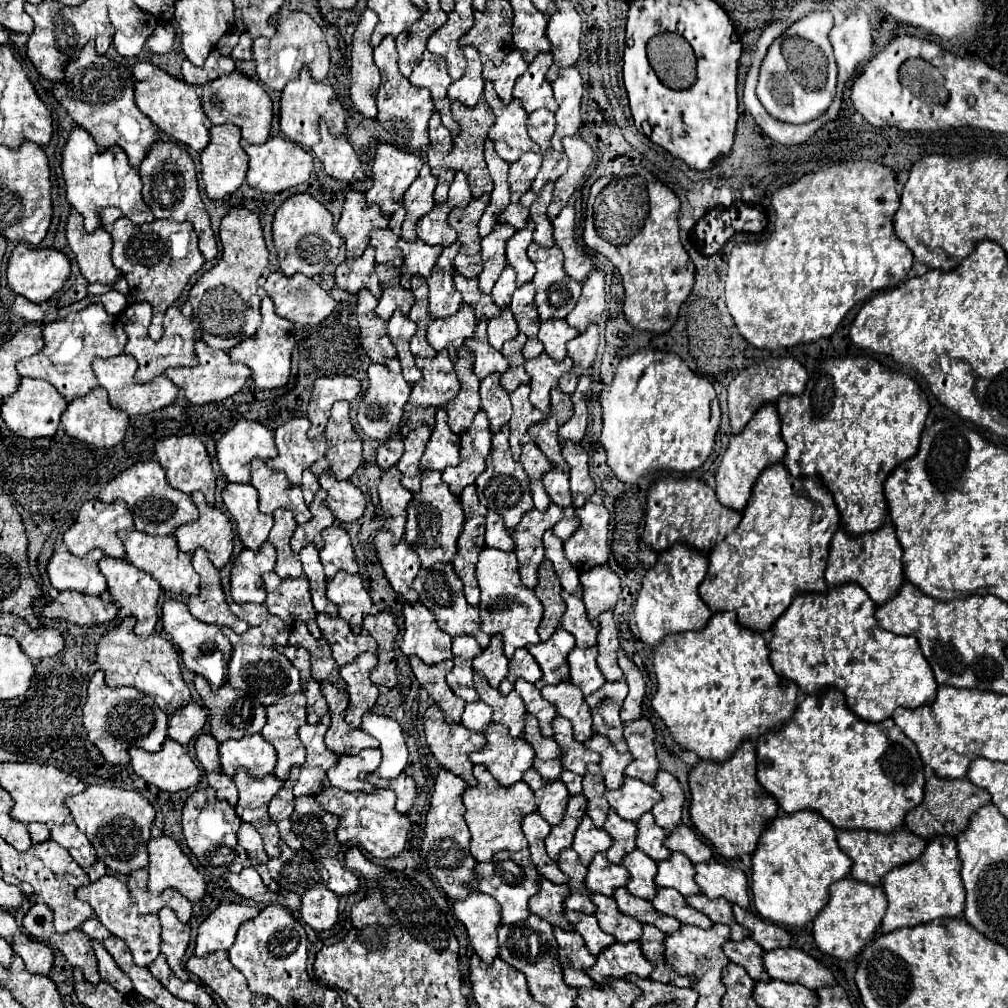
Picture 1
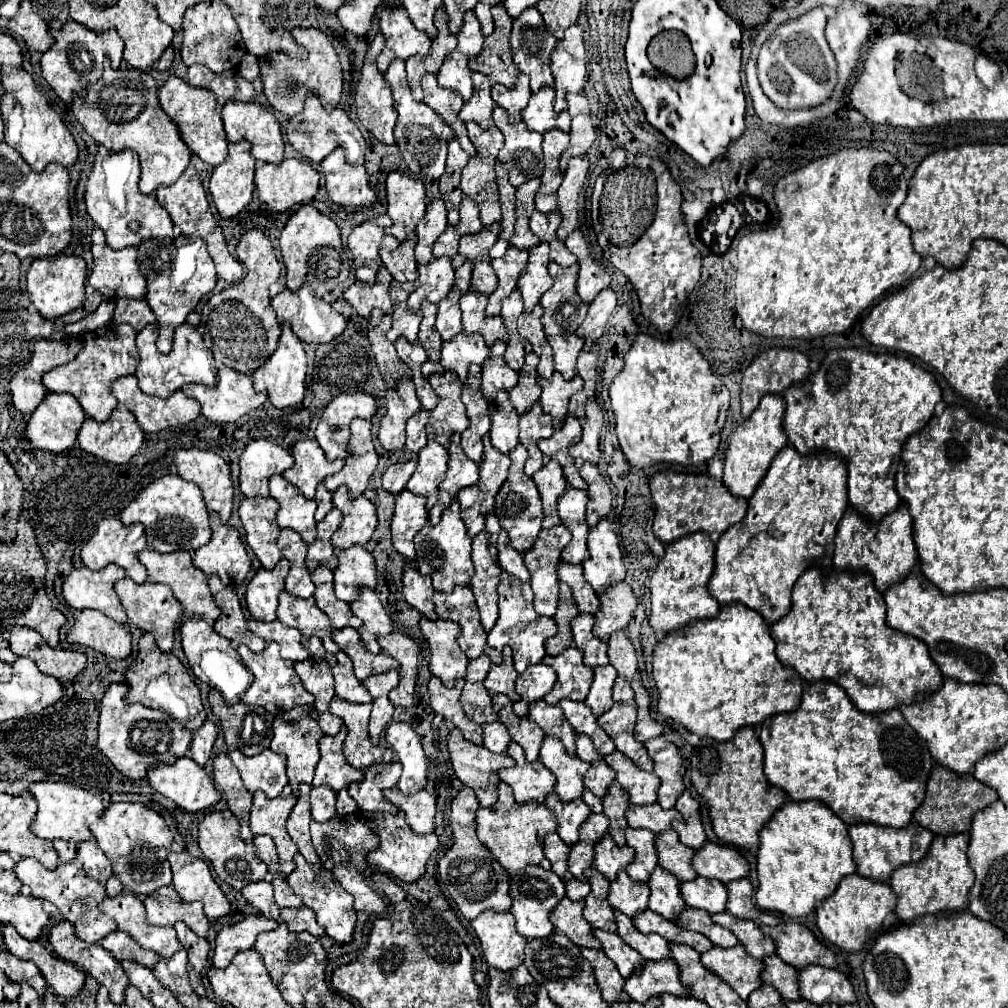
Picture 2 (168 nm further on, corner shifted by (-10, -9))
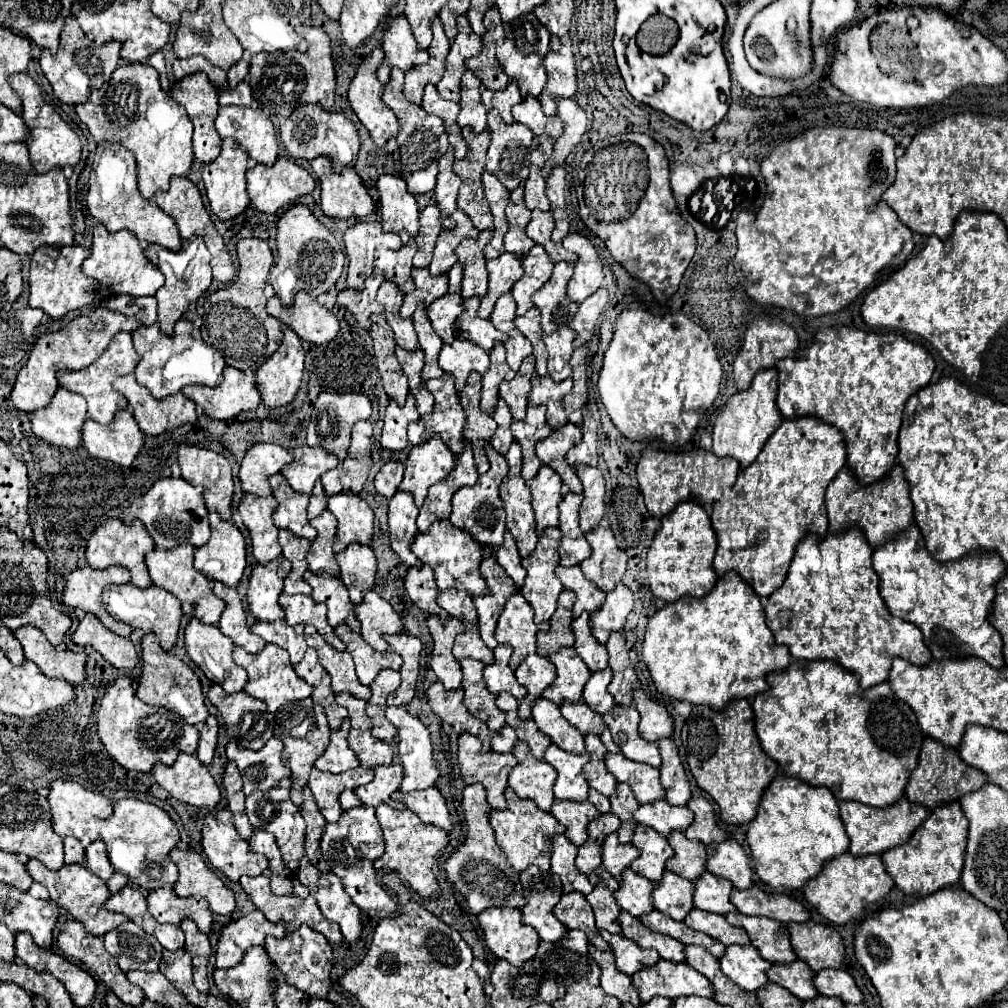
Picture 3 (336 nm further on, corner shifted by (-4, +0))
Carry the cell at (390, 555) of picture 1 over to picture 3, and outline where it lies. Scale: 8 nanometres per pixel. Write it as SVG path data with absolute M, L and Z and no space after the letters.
M410 567L408 575L404 579L404 587L410 595L410 599L428 615L438 615L438 617L446 617L446 613L438 607L436 597L438 597L438 587L434 581L434 573L430 567Z

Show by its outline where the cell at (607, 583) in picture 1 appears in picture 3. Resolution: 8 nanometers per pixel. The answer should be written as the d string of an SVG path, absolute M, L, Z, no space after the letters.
M620 583L620 585L616 585L614 591L610 591L606 595L606 601L604 601L602 609L598 609L596 613L590 615L592 633L602 645L606 645L608 635L612 631L622 631L624 629L626 617L632 611L632 605L634 605L632 591L624 583Z

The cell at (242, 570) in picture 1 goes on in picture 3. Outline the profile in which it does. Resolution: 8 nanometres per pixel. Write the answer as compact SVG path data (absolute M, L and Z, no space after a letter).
M276 557L268 565L256 565L248 585L248 605L258 621L284 619L278 597L284 587L284 579L290 573L290 561Z

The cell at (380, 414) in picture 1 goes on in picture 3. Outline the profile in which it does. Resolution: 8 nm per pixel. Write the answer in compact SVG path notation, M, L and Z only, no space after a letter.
M408 395L404 407L400 407L396 401L390 401L386 415L384 415L384 429L382 429L380 445L392 453L404 451L408 447L406 429L410 423L414 423L418 419L420 419L420 415L416 411L416 403L414 403L412 395Z

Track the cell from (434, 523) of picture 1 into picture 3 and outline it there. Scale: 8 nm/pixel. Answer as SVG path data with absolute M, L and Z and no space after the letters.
M436 521L428 533L418 533L416 541L412 545L412 551L416 557L428 565L434 571L436 585L440 591L446 589L464 589L470 595L486 595L490 593L482 573L480 573L480 561L482 557L482 545L476 543L468 533L456 529L448 521Z

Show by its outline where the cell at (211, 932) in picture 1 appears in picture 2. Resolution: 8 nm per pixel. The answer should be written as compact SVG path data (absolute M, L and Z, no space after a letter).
M246 916L240 922L222 928L216 936L212 966L214 968L226 968L236 952L250 950L260 932L274 930L276 926L278 926L276 920L270 920L264 916Z

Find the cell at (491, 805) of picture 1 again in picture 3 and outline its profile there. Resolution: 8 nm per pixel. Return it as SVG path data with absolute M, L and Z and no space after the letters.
M506 789L506 801L508 809L506 811L492 811L490 813L490 823L496 833L496 843L504 849L510 865L516 871L524 871L530 865L536 865L542 871L550 871L550 845L552 845L552 835L564 833L564 825L552 817L552 813L540 811L532 799L520 799L512 789Z

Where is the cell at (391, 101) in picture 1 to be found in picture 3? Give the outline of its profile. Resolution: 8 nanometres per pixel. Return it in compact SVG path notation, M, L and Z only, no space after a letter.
M392 69L392 77L390 77L390 83L384 87L382 101L396 113L400 121L400 133L398 133L400 147L394 151L394 167L396 167L396 173L408 183L408 191L412 195L422 195L434 189L436 175L438 175L438 161L450 145L448 145L448 135L444 133L444 123L440 121L440 117L430 115L420 105L406 101L402 93L402 85L404 85L404 73L400 69Z

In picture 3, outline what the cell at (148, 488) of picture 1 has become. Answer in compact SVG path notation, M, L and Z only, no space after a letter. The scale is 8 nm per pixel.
M168 477L168 479L156 481L156 485L146 495L142 495L128 509L124 509L122 521L126 525L132 525L134 519L140 519L146 525L148 533L156 541L156 547L160 547L160 549L174 549L184 543L190 543L194 547L202 547L210 539L208 509L204 505L202 489L190 485L184 479Z

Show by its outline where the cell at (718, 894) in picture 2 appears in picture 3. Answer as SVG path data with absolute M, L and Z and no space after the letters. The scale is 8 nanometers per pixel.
M704 873L694 885L696 885L696 891L694 891L696 909L718 913L718 915L736 911L736 907L730 901L730 891L734 889L734 885L728 879L716 877L712 873Z

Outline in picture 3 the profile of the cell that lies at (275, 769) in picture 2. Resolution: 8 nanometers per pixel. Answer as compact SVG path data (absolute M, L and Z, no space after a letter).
M272 737L262 749L250 751L240 749L234 741L226 745L226 755L230 761L234 761L240 769L242 781L244 781L244 793L250 795L254 791L270 791L278 785L280 779L290 777L290 769L282 763L282 741L278 737Z

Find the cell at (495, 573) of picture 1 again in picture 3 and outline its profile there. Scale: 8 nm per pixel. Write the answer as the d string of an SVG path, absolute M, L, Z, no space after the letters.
M516 593L508 599L496 627L496 639L498 643L512 645L514 653L510 659L510 667L516 671L526 655L536 653L536 633L548 631L548 623L536 625L532 621L534 613L532 607L528 607L528 601L522 597L522 593Z

